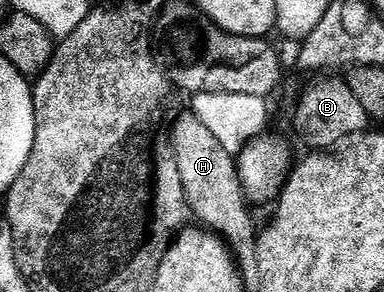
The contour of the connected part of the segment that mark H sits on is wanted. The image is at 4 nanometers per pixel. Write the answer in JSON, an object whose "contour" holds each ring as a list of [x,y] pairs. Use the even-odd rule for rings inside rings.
{"contour":[[[192,113],[179,116],[177,124],[174,127],[172,124],[171,142],[179,165],[179,181],[183,181],[185,202],[189,204],[192,218],[197,218],[201,222],[198,224],[224,237],[242,268],[256,268],[259,227],[249,216],[250,204],[241,185],[238,160],[219,145],[211,129],[207,129],[207,125],[203,125],[203,121]]]}

